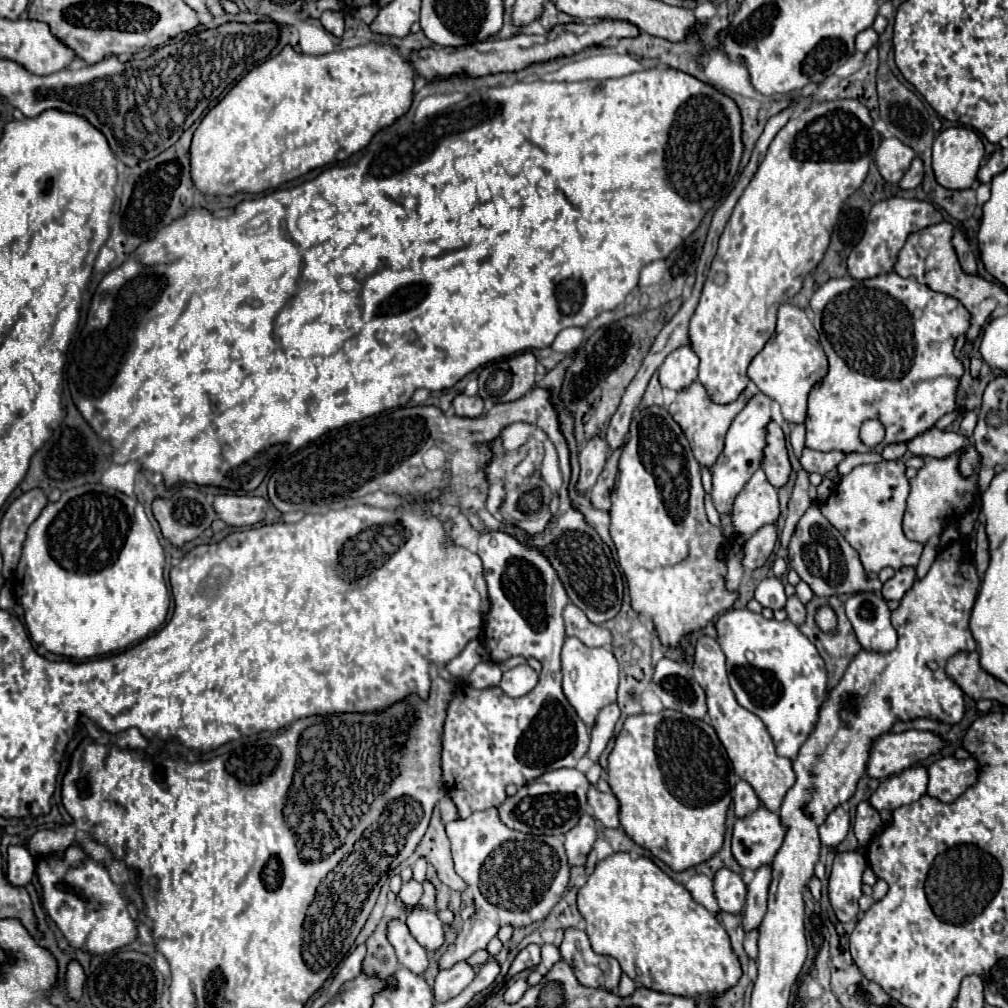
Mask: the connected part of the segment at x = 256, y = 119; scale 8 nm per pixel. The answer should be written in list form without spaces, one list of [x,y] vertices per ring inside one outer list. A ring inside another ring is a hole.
[[[285,46],[277,56],[265,60],[243,76],[223,100],[211,108],[197,126],[191,148],[191,180],[195,188],[209,194],[233,196],[237,192],[261,194],[291,182],[313,168],[341,162],[365,148],[377,130],[403,116],[413,100],[415,70],[407,58],[393,52],[393,46],[357,46],[323,56],[307,56]]]

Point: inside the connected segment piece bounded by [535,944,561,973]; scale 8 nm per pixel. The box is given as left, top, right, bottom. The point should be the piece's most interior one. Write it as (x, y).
(549, 954)

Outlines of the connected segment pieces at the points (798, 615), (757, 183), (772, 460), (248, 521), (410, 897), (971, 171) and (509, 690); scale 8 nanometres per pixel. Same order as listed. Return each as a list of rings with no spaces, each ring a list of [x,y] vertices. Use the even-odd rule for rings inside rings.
[[[789,596],[789,598],[787,598],[785,612],[787,612],[789,620],[791,620],[795,626],[801,626],[801,624],[805,622],[805,606],[799,602],[797,596]]]
[[[851,98],[819,102],[805,108],[799,116],[791,118],[771,142],[719,238],[717,254],[689,324],[689,342],[701,360],[699,380],[713,402],[729,404],[737,400],[749,384],[747,366],[773,336],[777,308],[801,290],[805,276],[823,260],[841,206],[863,184],[869,172],[871,154],[875,154],[879,144],[881,134],[873,128],[869,108]]]
[[[771,420],[767,436],[765,436],[765,456],[761,460],[761,468],[775,488],[783,488],[791,476],[791,462],[787,456],[787,446],[785,446],[785,436],[781,426]]]
[[[219,494],[213,500],[213,508],[229,526],[253,526],[265,518],[267,502],[257,496]]]
[[[415,880],[407,882],[401,886],[401,892],[399,892],[399,898],[405,902],[405,904],[411,904],[415,906],[419,900],[421,900],[421,894],[423,894],[423,886]]]
[[[951,126],[951,128],[943,130],[935,138],[935,144],[933,144],[933,170],[935,170],[937,182],[949,190],[971,188],[977,182],[977,172],[979,172],[983,154],[985,154],[983,142],[973,128]]]
[[[521,664],[503,674],[499,688],[509,696],[519,698],[519,696],[529,694],[535,688],[537,680],[539,680],[539,674],[529,664]]]

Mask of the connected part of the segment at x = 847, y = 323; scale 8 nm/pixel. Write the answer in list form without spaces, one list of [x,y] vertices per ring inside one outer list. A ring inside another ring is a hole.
[[[887,272],[887,274],[881,274],[881,276],[875,276],[875,278],[867,278],[867,280],[855,280],[851,276],[845,276],[845,278],[835,278],[835,280],[829,280],[825,282],[811,298],[811,310],[815,312],[815,318],[813,318],[813,324],[815,328],[819,330],[819,342],[827,354],[827,360],[829,360],[829,372],[823,380],[823,384],[819,388],[813,388],[811,394],[809,394],[809,410],[807,410],[807,422],[805,422],[805,446],[807,448],[813,448],[813,450],[821,450],[821,452],[829,452],[829,450],[839,450],[843,454],[851,454],[851,452],[881,452],[887,444],[893,444],[893,442],[909,442],[911,438],[923,434],[925,430],[933,428],[935,422],[945,416],[947,412],[953,412],[955,410],[955,386],[959,384],[959,378],[961,378],[964,370],[961,366],[961,362],[953,356],[953,346],[955,346],[955,338],[959,334],[965,334],[969,330],[969,312],[965,310],[965,306],[955,300],[955,298],[949,298],[945,294],[939,294],[939,292],[933,292],[931,288],[927,288],[925,284],[917,282],[915,278],[901,278],[899,274],[895,272]],[[869,418],[877,418],[883,426],[885,426],[885,438],[883,442],[879,442],[877,446],[869,448],[861,442],[859,438],[859,428],[865,420]]]

